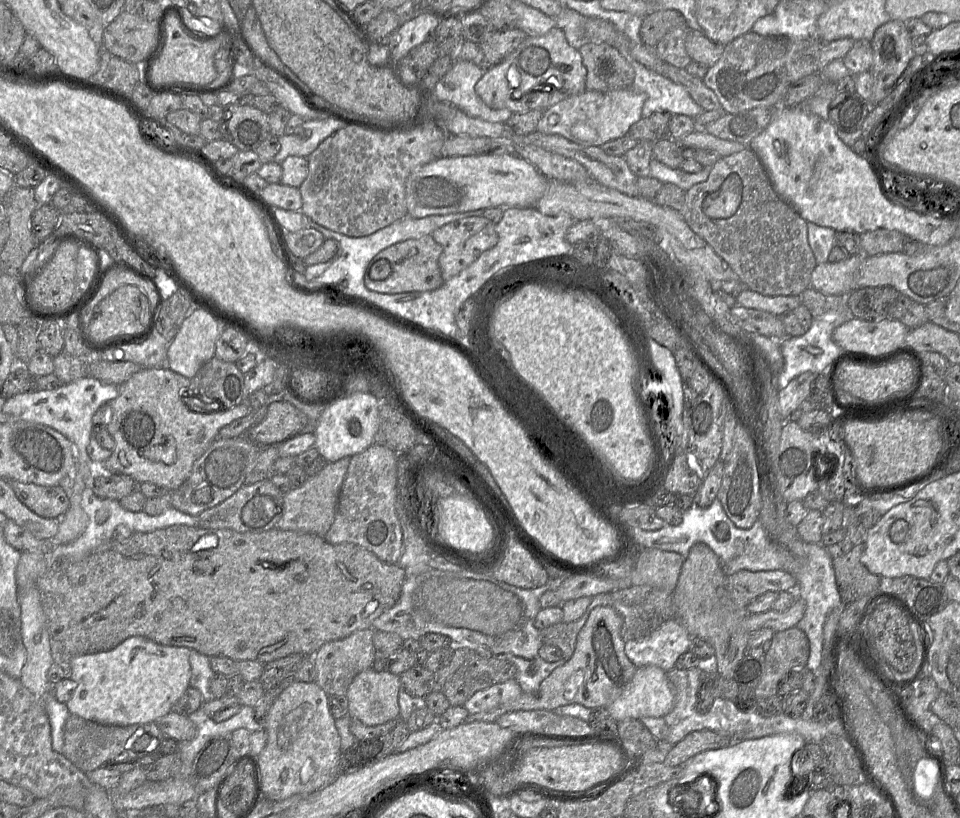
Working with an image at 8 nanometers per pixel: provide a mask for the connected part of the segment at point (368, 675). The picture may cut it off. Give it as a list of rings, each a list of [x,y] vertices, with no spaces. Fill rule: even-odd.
[[[368,668],[351,682],[346,697],[348,716],[367,726],[399,718],[400,675]]]

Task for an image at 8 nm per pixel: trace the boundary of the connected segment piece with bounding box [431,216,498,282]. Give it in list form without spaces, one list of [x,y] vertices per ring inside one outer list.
[[[483,216],[450,222],[435,230],[431,236],[442,247],[439,266],[444,282],[498,242],[495,223]]]

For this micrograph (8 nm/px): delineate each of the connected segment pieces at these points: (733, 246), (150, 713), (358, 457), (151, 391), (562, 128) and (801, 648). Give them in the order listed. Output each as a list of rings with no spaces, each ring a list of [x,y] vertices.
[[[749,146],[738,153],[722,157],[715,164],[713,164],[707,180],[695,184],[688,191],[686,191],[685,202],[679,212],[689,228],[699,237],[701,237],[736,273],[739,280],[744,285],[744,288],[748,288],[766,296],[789,296],[800,295],[805,289],[810,287],[811,273],[817,264],[808,243],[807,222],[788,203],[782,200],[775,193],[761,161],[749,148]]]
[[[135,636],[112,650],[73,657],[69,660],[70,678],[76,683],[76,688],[66,707],[70,714],[102,725],[129,726],[154,722],[170,713],[189,687],[190,651]]]
[[[374,443],[351,457],[334,522],[324,537],[328,543],[354,543],[373,552],[383,562],[398,564],[404,549],[404,534],[396,510],[397,456],[388,447]]]
[[[168,366],[142,368],[119,386],[119,395],[109,403],[107,430],[115,440],[111,456],[98,466],[98,472],[116,472],[130,476],[137,484],[153,483],[169,492],[178,489],[190,476],[195,461],[202,456],[219,431],[232,421],[248,415],[252,407],[243,403],[225,408],[217,400],[202,398],[190,392],[191,378]]]
[[[633,88],[609,92],[585,90],[546,109],[536,130],[543,134],[561,135],[583,146],[601,146],[628,133],[630,127],[642,118],[642,107],[646,99],[645,93]]]
[[[797,627],[775,632],[765,654],[764,674],[754,689],[757,698],[777,694],[780,680],[790,671],[806,671],[809,640]]]

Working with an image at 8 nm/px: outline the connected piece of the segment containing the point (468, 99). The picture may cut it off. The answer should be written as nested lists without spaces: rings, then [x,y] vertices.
[[[455,60],[452,68],[437,82],[431,97],[434,101],[451,104],[466,114],[489,122],[505,123],[513,112],[509,109],[492,109],[488,107],[475,91],[475,85],[483,76],[485,70],[471,61]]]

